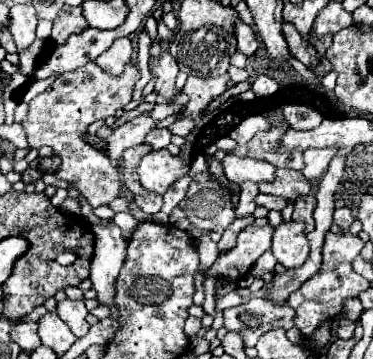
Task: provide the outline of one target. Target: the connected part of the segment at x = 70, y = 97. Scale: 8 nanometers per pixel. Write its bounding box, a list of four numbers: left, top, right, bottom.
[22,62,140,208]

